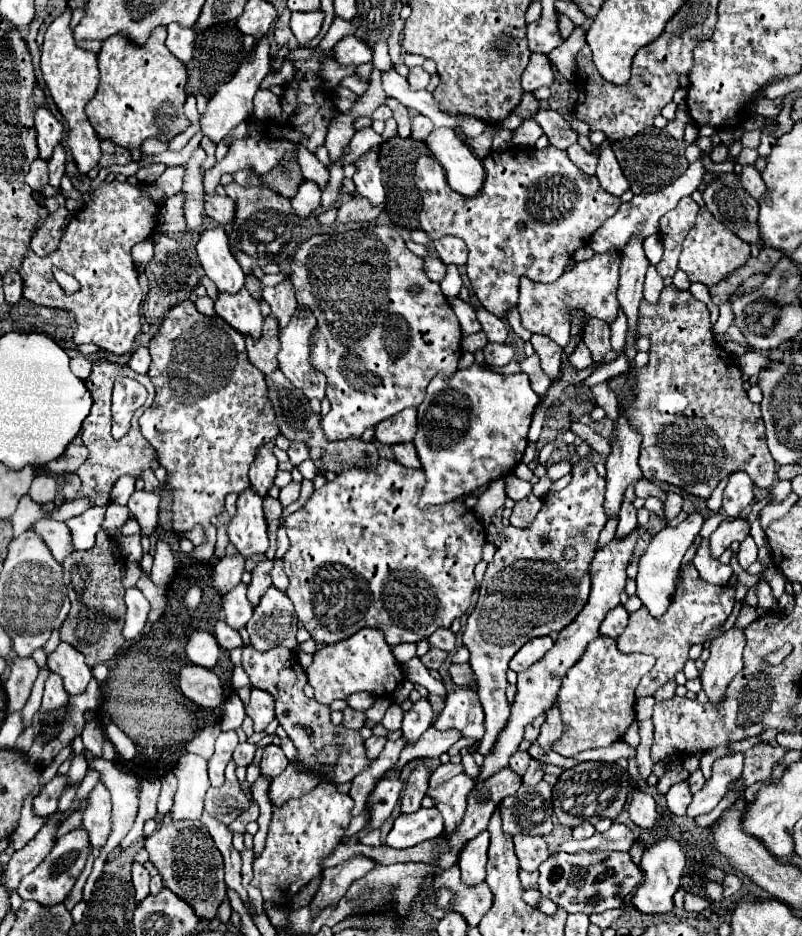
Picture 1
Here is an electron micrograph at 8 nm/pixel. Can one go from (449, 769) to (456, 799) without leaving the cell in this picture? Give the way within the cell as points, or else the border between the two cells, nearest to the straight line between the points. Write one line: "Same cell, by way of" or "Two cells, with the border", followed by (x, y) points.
Two cells, with the border (430, 789), (435, 789), (441, 786), (443, 782), (447, 782), (447, 780), (451, 780), (451, 778), (463, 773)

